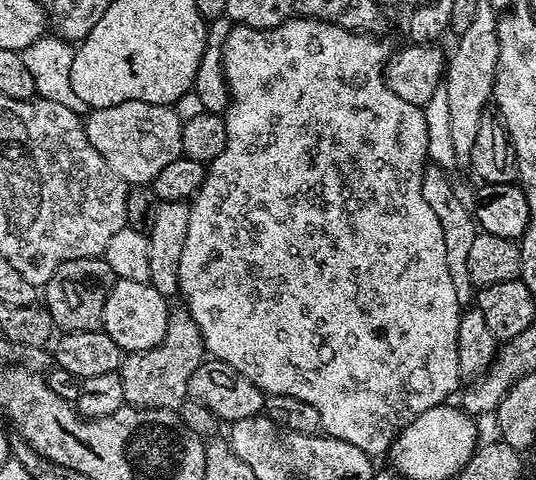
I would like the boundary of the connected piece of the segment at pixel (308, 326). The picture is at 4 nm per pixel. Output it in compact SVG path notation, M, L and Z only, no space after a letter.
M298 16L295 20L287 20L273 28L251 28L245 24L238 24L230 28L229 36L225 38L224 44L224 76L228 83L230 101L223 113L226 122L226 150L222 150L222 154L218 154L218 158L214 158L207 165L204 182L188 204L190 226L186 230L186 243L182 246L182 262L178 266L179 295L181 297L184 295L188 299L186 301L188 313L194 318L194 322L202 334L204 351L211 359L226 362L226 366L234 366L234 370L238 370L238 374L250 378L250 382L254 382L254 386L261 388L268 396L289 396L298 398L302 402L310 402L310 406L314 406L314 410L318 410L323 435L333 436L342 442L350 442L350 446L358 446L358 450L362 450L367 456L373 458L383 457L391 448L392 443L396 441L396 435L407 424L414 422L414 418L418 418L418 414L426 414L426 410L455 397L461 387L460 379L462 379L462 373L458 366L458 322L462 305L458 302L454 281L450 279L450 266L446 266L446 241L442 238L442 222L438 222L434 210L430 210L426 198L422 198L422 178L424 169L429 163L424 109L418 104L402 102L402 98L398 98L398 94L394 94L394 90L388 88L386 65L390 59L390 48L376 39L380 38L363 32L351 32L325 20L313 20L310 16Z

